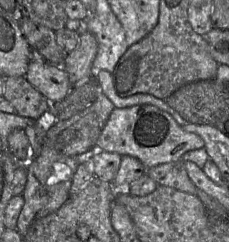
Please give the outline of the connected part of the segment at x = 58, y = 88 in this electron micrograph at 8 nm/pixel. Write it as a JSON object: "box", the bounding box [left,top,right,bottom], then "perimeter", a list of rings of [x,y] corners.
{"box":[26,60,71,104],"perimeter":[[[30,60],[26,80],[51,104],[63,100],[70,92],[71,83],[61,66]]]}

